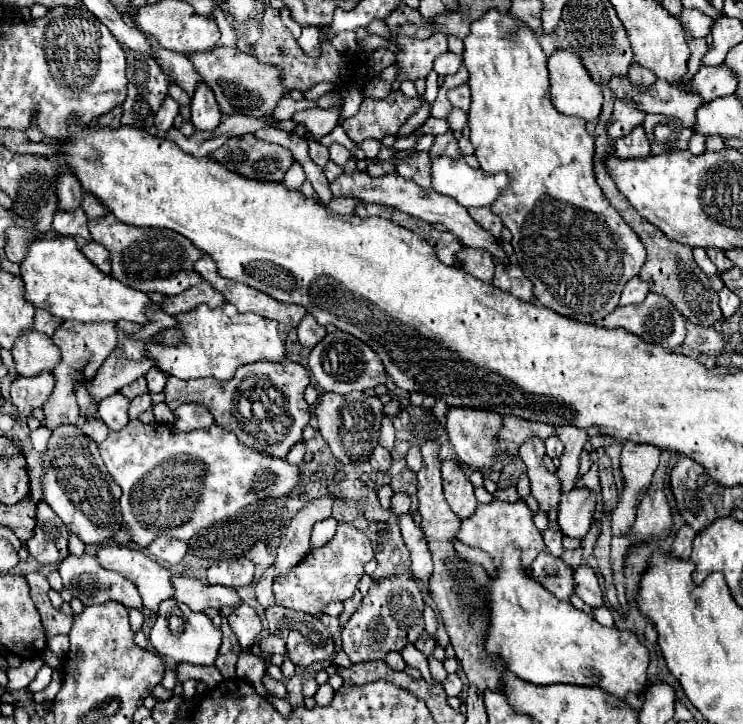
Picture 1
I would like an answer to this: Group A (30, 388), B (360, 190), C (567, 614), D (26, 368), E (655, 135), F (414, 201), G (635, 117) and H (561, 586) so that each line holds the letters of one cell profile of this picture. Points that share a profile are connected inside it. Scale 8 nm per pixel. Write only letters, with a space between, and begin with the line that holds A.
A
B F
C
D
E
G
H

